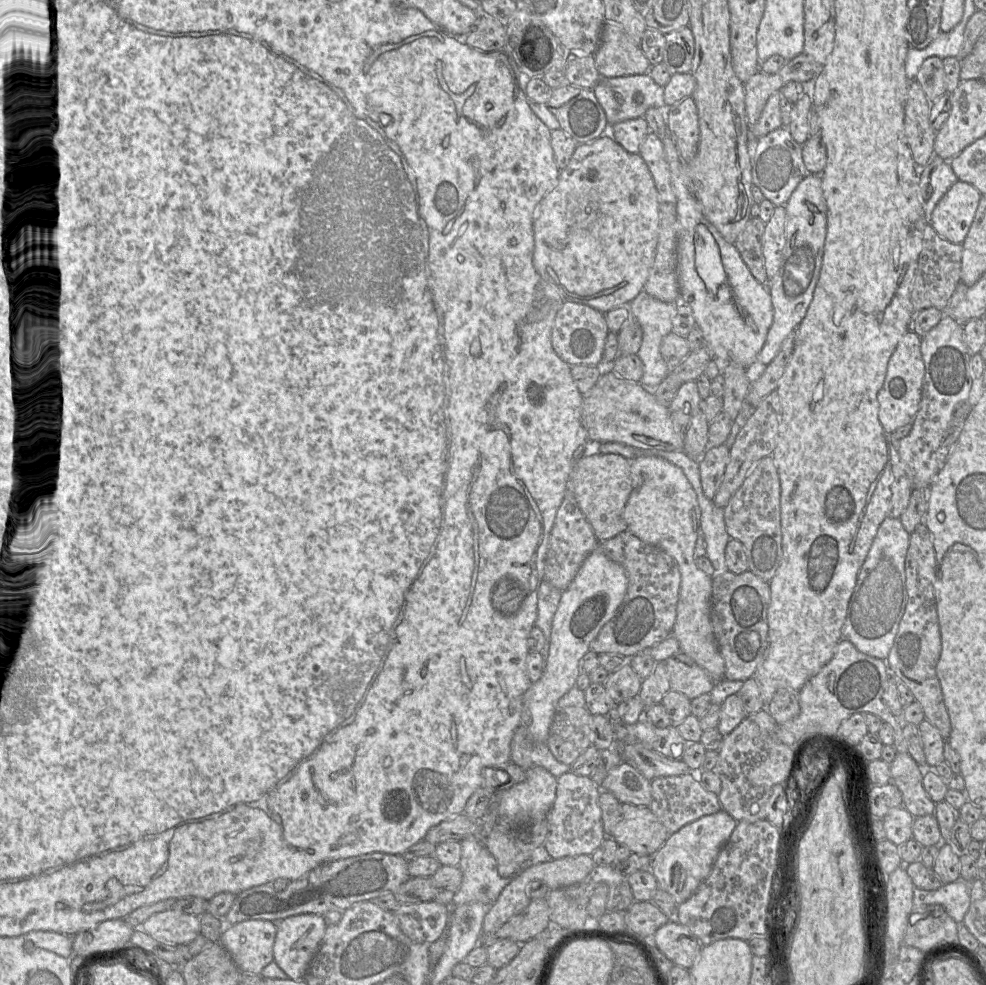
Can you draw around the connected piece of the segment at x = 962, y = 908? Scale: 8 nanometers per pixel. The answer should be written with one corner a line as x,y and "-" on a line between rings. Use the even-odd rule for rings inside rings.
959,879
933,891
914,887
913,907
933,904
941,905
956,923
962,923
970,907
970,885

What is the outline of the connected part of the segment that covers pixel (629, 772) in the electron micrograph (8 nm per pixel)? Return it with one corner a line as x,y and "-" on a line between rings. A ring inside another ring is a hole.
624,761
608,772
600,789
612,793
622,804
648,807
652,800
651,780

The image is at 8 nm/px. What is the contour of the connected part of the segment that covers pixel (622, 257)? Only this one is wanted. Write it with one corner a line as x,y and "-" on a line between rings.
609,133
584,144
579,144
568,165
560,171
556,186
549,191
534,212
534,250
533,264
537,272
561,292
564,301
585,304
606,314
620,306
629,306
630,302
643,290
653,265
659,233
658,193
651,173
639,153
630,153
621,147

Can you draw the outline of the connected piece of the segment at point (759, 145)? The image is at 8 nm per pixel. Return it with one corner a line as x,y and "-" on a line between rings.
781,126
765,136
752,142
750,154
752,183
758,187
765,199
771,201
775,207
785,205
797,185
809,174
802,159
802,147
791,136
787,127

